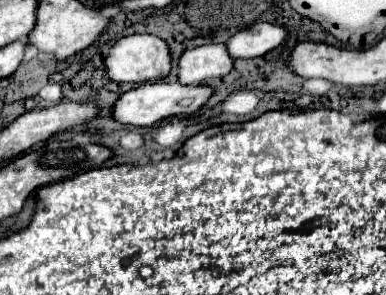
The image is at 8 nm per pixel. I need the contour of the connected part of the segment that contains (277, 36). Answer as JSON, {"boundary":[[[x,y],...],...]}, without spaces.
{"boundary":[[[254,23],[252,27],[238,31],[226,41],[226,51],[232,59],[250,59],[262,57],[280,43],[284,43],[288,31],[272,23]]]}

